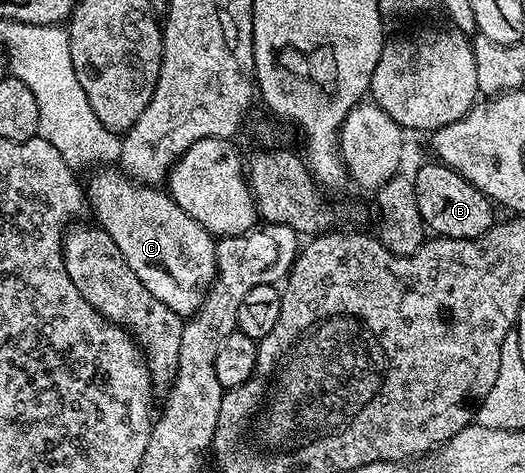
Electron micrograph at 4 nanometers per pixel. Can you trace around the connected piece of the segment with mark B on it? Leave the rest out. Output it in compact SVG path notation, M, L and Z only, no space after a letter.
M423 164L413 172L413 179L417 210L424 225L430 231L432 228L435 231L432 233L436 237L448 236L458 240L481 238L481 234L488 232L497 222L493 201L484 192L477 190L477 186L473 186L462 174L454 172L446 164Z

